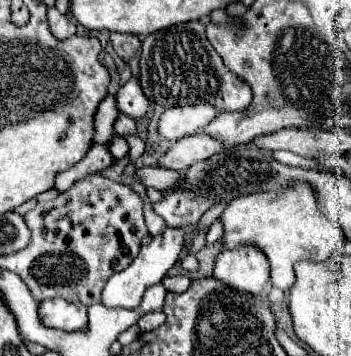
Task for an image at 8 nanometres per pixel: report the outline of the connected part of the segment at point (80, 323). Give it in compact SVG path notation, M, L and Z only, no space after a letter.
M52 298L38 304L38 316L44 326L58 328L64 332L76 332L86 328L88 316L82 302L70 302L64 298Z

